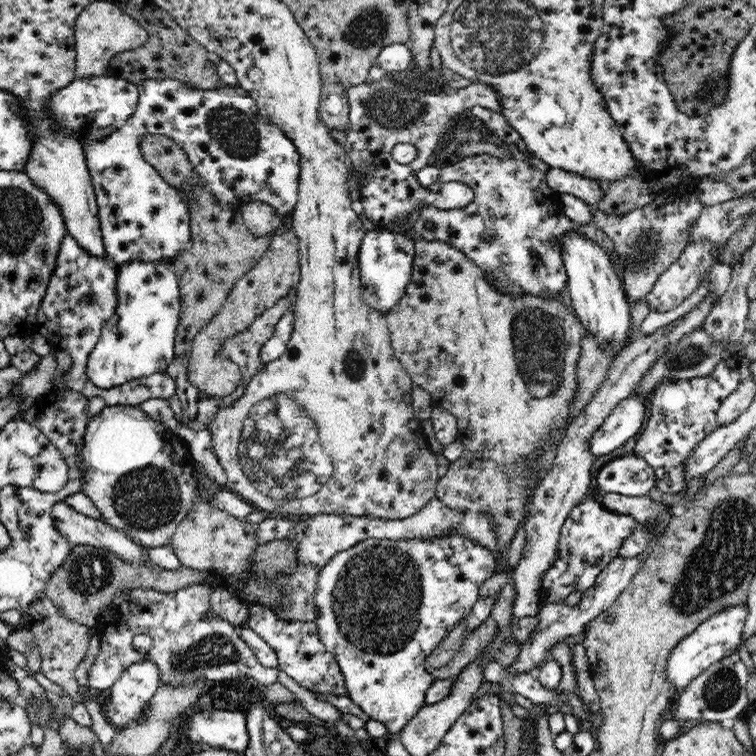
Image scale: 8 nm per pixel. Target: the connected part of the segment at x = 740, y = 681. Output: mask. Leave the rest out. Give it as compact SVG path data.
M741 643L738 648L726 658L712 663L704 672L701 672L695 679L692 679L688 686L678 696L677 703L672 703L672 709L674 710L673 719L678 722L696 723L708 721L716 721L728 726L732 726L733 720L748 709L751 705L747 695L746 683L749 673L747 672L747 664L740 654Z

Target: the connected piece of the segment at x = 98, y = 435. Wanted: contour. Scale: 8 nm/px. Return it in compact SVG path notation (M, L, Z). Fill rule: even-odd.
M108 406L90 417L81 450L85 477L81 490L102 513L102 520L126 533L134 544L147 548L170 545L176 526L194 506L195 460L186 443L170 428L152 420L138 407Z

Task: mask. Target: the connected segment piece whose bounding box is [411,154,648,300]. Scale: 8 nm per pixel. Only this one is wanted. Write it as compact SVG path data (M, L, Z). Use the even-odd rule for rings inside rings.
M488 154L473 155L452 166L442 167L437 180L428 187L431 191L437 191L446 181L463 181L472 188L474 202L456 210L424 205L411 224L411 234L457 248L479 266L481 272L485 272L489 284L509 296L531 294L545 300L561 298L568 280L562 258L562 236L568 232L579 232L586 240L601 246L620 275L630 262L638 268L648 262L644 249L634 251L629 261L620 259L614 241L603 230L570 219L564 212L561 195L548 186L544 171L526 165L520 157L504 161ZM427 222L433 223L433 229L425 227Z

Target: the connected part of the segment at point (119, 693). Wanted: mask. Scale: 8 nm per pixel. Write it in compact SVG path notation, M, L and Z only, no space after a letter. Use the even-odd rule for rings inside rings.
M154 661L131 664L111 689L105 710L110 724L120 728L137 723L160 685L160 669Z

